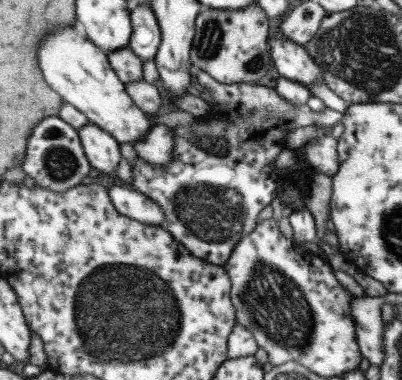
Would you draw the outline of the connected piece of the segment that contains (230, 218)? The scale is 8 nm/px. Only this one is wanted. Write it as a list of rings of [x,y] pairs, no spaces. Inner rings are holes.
[[[193,69],[193,75],[200,86],[211,92],[212,104],[209,104],[206,116],[194,117],[191,125],[171,128],[171,133],[175,135],[170,162],[154,166],[137,156],[131,163],[133,181],[130,185],[160,206],[164,213],[164,230],[186,247],[192,256],[223,267],[234,245],[256,227],[258,213],[270,205],[278,191],[278,184],[269,178],[269,173],[275,169],[273,162],[284,146],[276,144],[276,138],[272,138],[274,128],[287,124],[284,134],[291,128],[310,125],[329,129],[341,120],[343,114],[327,107],[317,113],[311,111],[306,103],[289,104],[270,87],[253,83],[220,84],[198,69]]]

